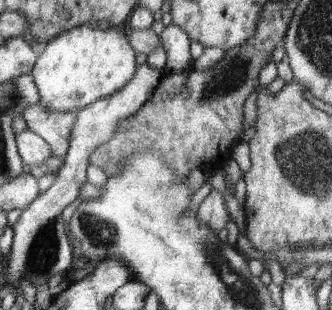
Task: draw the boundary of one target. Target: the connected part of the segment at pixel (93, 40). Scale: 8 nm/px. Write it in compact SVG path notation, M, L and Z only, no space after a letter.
M80 25L80 27L74 27L70 31L56 35L54 39L50 39L48 43L42 45L42 49L38 51L36 63L30 71L32 83L40 97L38 105L52 109L54 113L78 113L78 111L86 109L90 103L108 99L110 95L120 91L124 87L124 83L128 83L134 77L134 71L138 67L134 55L136 55L136 51L130 47L128 37L124 33L110 31L110 29L102 31L102 29L96 29L96 25Z

